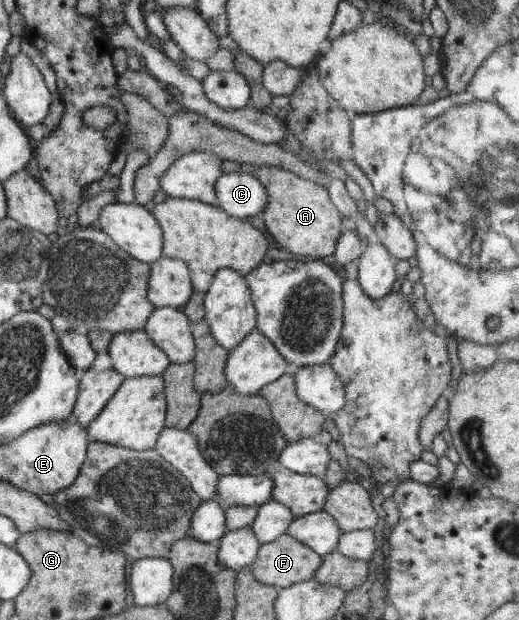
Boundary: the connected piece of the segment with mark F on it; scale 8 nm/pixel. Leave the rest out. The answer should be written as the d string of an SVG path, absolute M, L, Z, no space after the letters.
M286 533L277 540L261 544L250 570L260 583L281 589L298 582L312 580L322 560L323 556Z

